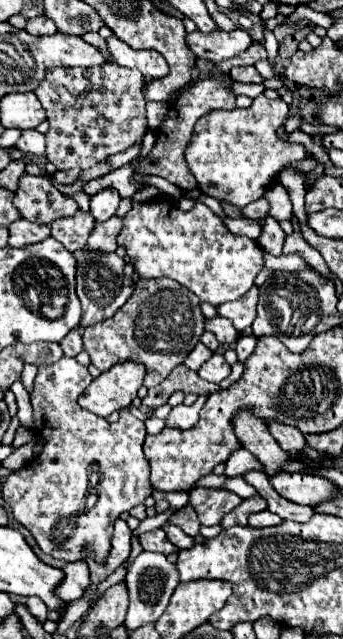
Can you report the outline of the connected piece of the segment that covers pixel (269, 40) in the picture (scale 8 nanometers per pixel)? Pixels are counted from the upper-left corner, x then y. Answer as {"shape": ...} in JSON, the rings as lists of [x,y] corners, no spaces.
{"shape":[[[265,30],[265,50],[269,52],[267,60],[271,66],[275,66],[275,60],[277,60],[277,48],[279,48],[279,42],[275,40],[273,32],[271,30]]]}

